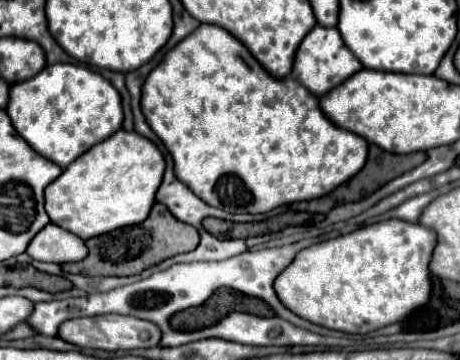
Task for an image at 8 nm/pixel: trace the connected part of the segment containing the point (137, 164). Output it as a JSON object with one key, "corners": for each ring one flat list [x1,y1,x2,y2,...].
{"corners":[[118,130,76,158,76,162,46,188,46,212,50,222,84,240,140,224,154,204,164,168,166,164,160,150,148,138]]}

